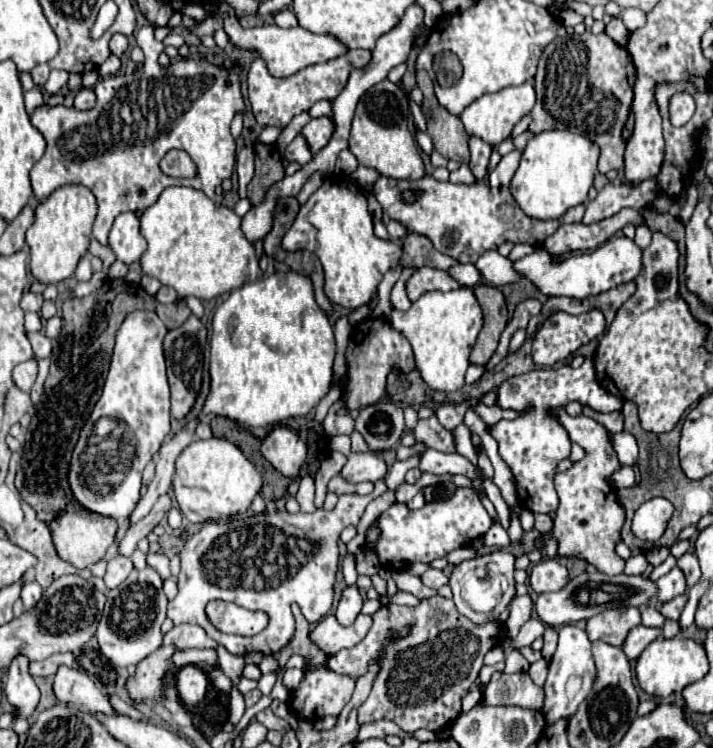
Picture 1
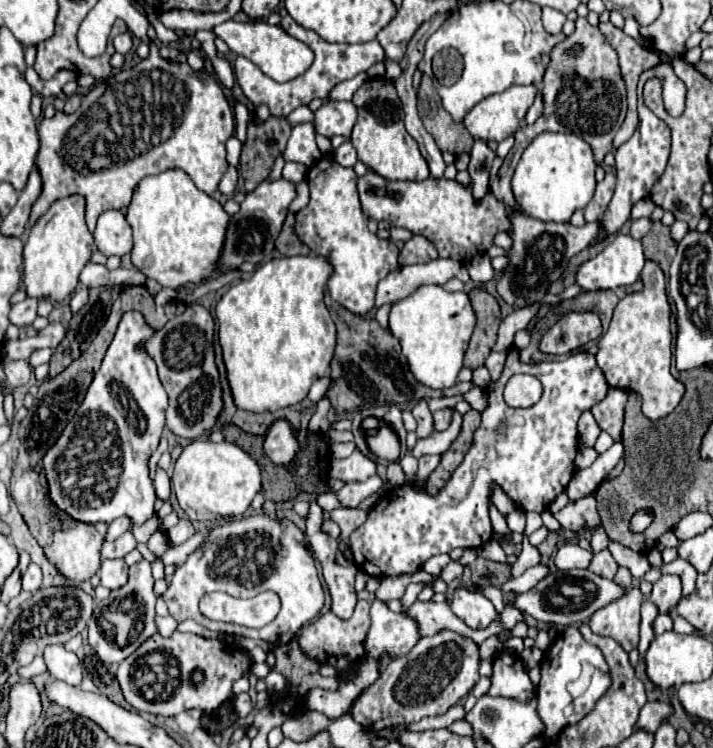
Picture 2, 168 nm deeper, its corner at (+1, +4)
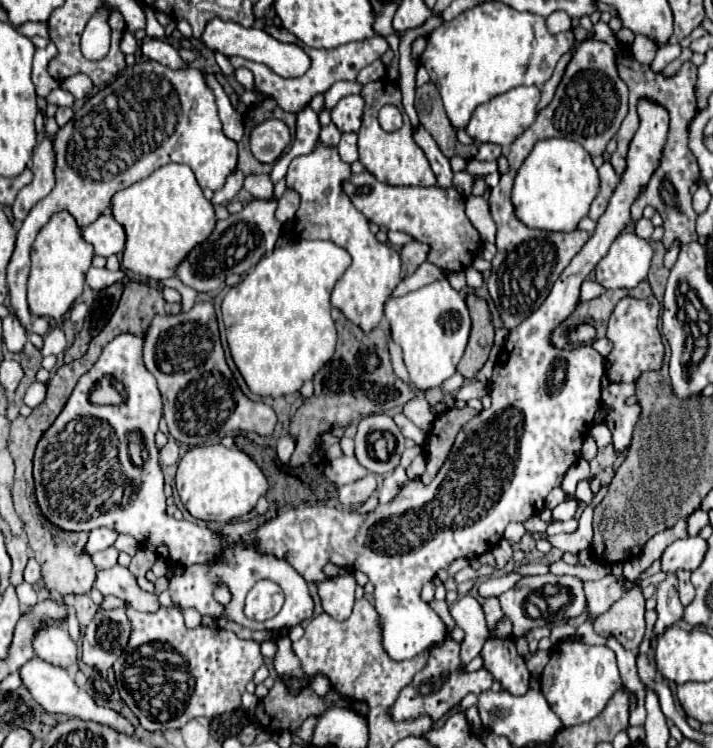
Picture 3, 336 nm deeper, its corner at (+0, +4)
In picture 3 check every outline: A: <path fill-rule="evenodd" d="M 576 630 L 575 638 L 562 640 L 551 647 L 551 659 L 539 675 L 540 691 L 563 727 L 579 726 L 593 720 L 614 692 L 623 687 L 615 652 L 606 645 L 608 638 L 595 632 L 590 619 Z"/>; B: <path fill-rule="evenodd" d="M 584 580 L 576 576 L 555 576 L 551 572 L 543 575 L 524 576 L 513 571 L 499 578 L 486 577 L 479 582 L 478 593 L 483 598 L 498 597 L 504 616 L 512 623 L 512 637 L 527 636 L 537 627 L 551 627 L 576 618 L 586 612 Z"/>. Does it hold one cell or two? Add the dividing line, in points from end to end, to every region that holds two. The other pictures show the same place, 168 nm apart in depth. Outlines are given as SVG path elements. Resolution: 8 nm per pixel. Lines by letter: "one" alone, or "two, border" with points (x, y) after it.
A: two, border (575, 638), (588, 644), (605, 645)
B: two, border (524, 577), (510, 587), (497, 596)

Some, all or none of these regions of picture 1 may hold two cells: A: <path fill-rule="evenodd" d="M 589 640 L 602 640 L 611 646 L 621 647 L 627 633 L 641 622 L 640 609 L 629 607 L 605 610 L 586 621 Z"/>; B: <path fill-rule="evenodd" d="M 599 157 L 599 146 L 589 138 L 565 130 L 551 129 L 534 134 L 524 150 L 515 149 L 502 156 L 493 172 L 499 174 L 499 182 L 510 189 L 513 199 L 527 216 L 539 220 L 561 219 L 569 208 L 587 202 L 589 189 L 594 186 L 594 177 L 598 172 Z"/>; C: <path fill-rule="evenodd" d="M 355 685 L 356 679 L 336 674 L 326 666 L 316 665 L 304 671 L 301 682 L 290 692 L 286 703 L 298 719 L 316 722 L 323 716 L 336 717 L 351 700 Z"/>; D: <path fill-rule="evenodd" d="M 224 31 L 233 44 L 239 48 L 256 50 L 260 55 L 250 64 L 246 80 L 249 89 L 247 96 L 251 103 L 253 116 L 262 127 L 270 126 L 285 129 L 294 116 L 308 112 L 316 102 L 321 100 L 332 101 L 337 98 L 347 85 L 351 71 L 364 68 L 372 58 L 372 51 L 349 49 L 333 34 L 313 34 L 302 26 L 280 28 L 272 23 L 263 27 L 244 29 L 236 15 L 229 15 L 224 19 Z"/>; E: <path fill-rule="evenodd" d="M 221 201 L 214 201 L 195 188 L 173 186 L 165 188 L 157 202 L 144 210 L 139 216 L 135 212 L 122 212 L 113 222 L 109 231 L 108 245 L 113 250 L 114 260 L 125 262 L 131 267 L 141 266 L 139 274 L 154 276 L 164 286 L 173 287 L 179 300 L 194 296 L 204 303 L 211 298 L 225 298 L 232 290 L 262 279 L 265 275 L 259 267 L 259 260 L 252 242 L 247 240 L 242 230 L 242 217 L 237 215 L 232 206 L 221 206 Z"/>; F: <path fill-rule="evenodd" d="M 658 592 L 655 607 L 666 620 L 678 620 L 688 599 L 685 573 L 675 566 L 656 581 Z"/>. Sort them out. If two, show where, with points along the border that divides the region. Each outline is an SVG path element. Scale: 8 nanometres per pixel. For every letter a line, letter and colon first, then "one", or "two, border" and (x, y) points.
A: one
B: two, border (522, 151), (516, 169), (509, 187)
C: one
D: two, border (349, 50), (327, 61), (302, 67), (285, 77), (271, 74), (260, 56)
E: two, border (139, 216), (139, 230), (147, 245), (139, 258), (138, 264)
F: two, border (686, 594), (680, 593), (671, 599), (655, 602)

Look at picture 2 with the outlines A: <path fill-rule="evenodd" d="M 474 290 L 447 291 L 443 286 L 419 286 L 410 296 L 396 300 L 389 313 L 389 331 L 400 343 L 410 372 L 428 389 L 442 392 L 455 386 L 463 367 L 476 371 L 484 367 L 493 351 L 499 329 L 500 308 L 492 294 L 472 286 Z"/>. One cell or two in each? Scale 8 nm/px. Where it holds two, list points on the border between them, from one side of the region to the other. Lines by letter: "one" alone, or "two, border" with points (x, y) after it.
A: two, border (468, 290), (467, 295), (475, 313), (476, 321), (462, 358), (463, 366)

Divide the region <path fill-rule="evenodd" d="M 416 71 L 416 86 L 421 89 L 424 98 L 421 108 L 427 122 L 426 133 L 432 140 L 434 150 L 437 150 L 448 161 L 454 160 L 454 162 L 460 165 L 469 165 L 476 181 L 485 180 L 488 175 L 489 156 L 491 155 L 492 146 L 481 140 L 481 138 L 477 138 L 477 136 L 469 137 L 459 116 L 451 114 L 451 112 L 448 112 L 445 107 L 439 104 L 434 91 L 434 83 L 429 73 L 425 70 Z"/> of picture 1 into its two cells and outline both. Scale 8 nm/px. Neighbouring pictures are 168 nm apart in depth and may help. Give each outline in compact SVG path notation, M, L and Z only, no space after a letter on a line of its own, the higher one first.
M416 70L416 86L423 93L422 112L427 122L426 133L432 140L434 150L448 161L470 164L469 136L462 120L451 114L436 98L432 77L425 70Z
M471 136L468 140L468 147L470 148L470 170L475 175L476 181L485 180L488 175L492 146L477 136Z

